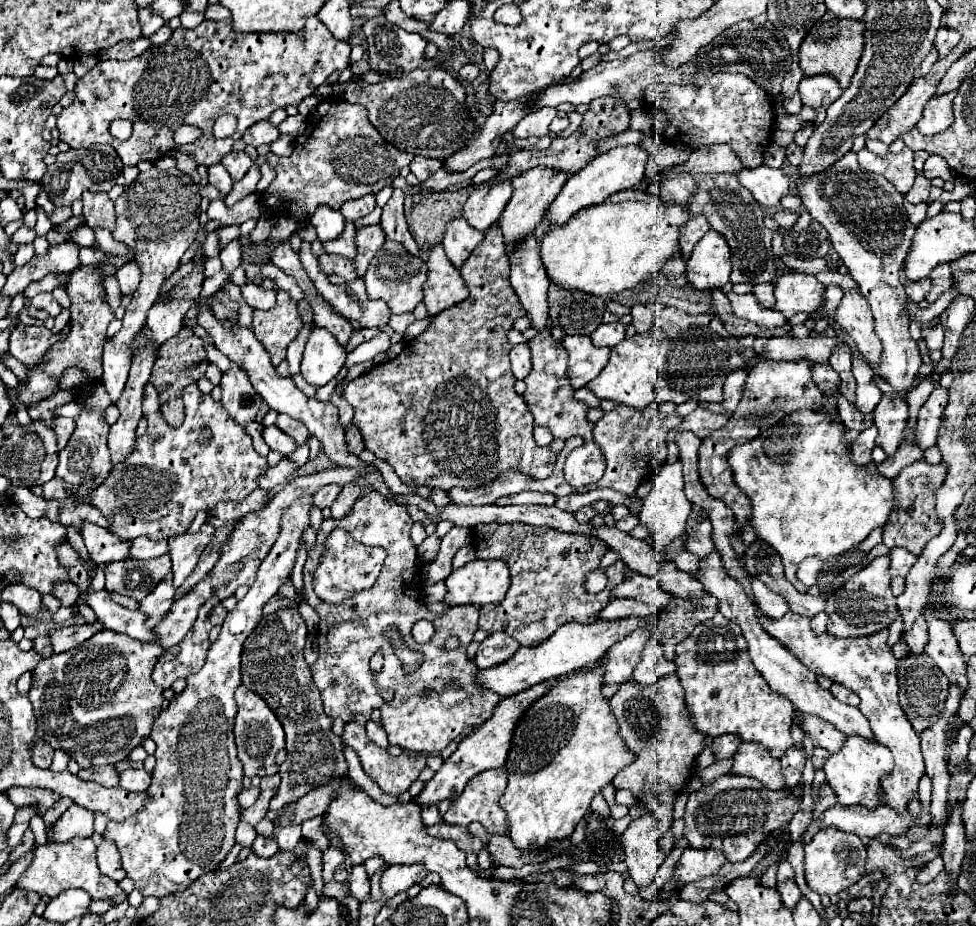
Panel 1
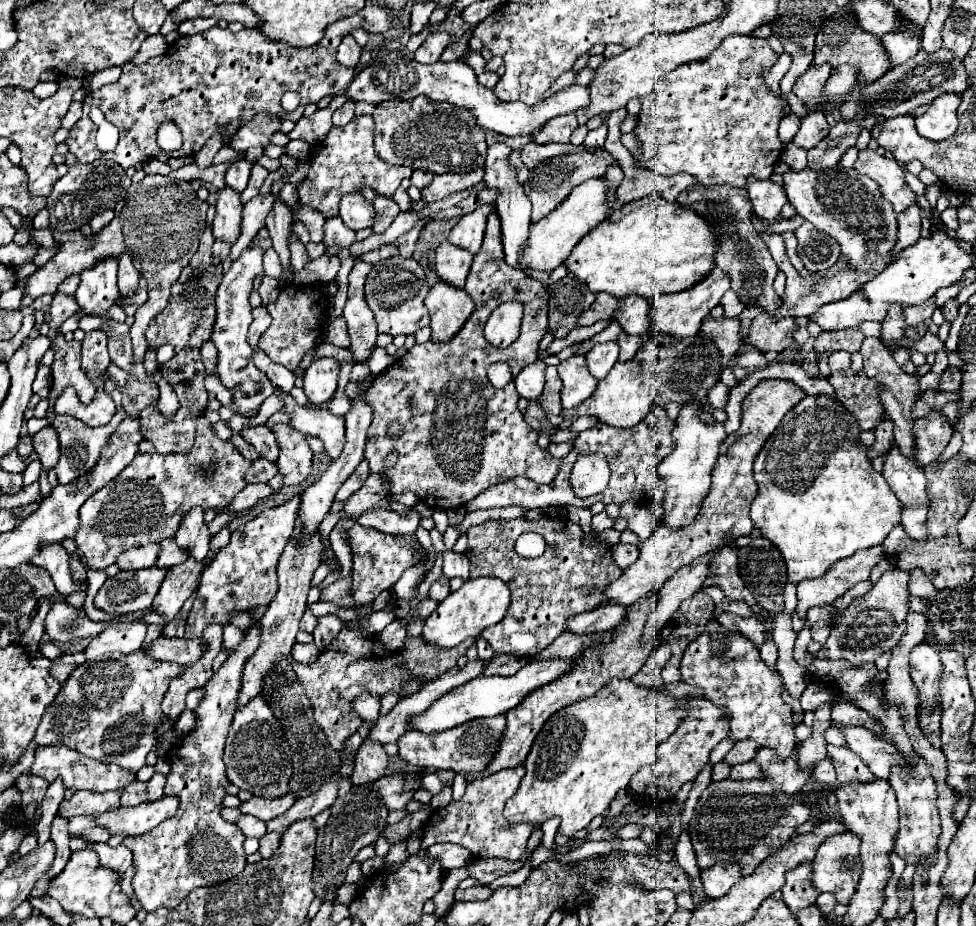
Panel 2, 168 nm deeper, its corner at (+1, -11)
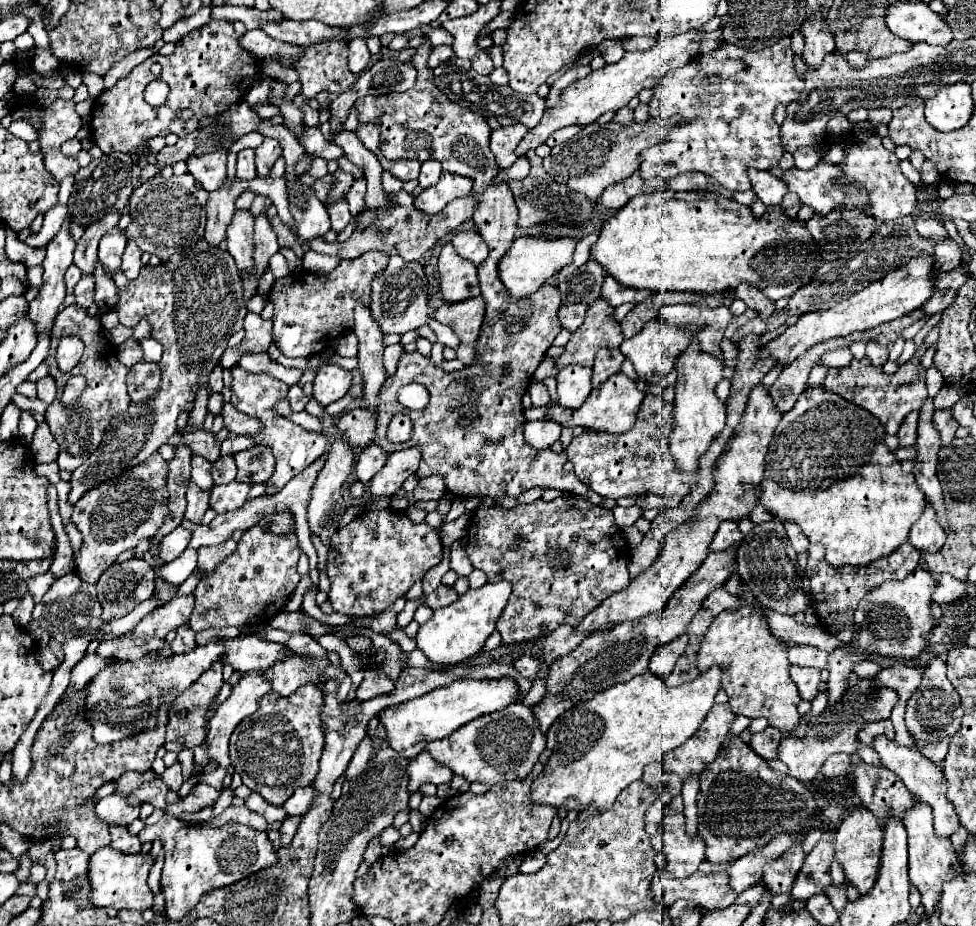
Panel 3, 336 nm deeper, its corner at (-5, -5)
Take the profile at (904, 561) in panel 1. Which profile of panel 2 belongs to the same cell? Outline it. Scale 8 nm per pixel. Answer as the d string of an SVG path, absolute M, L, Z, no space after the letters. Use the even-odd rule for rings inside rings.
M914 570L914 572L910 572L910 594L918 596L918 598L934 600L938 596L938 590L932 584L932 580L928 580L928 576L924 572Z

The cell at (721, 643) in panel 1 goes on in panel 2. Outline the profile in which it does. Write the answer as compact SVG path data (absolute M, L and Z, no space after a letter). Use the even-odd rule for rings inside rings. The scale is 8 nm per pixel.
M736 632L702 634L686 648L682 664L680 664L680 672L682 672L682 680L686 684L704 688L710 702L714 702L718 706L726 704L726 712L730 714L730 738L732 740L752 738L760 746L776 750L778 760L786 760L794 752L794 748L796 748L794 722L792 722L790 706L782 700L782 686L784 686L782 676L774 668L768 668L762 662L758 648L752 646L752 642L748 638L744 638L742 634L736 634Z

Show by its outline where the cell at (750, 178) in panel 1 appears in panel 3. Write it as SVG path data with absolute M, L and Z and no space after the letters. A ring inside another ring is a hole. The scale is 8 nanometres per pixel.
M750 168L748 170L748 178L752 182L752 190L756 192L756 196L768 206L768 208L774 208L782 202L784 194L788 192L786 190L786 184L776 178L774 174L766 172L766 170L756 170L756 168Z

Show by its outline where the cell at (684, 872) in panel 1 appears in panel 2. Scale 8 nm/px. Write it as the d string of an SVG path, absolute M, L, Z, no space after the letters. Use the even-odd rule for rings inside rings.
M730 862L730 864L714 864L712 868L702 870L702 886L708 898L712 896L724 896L728 894L728 890L742 878L740 872L740 864L738 862Z

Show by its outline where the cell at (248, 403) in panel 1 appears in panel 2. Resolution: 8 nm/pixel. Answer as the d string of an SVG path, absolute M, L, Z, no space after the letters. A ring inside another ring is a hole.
M260 246L246 248L224 274L216 296L216 324L214 324L212 342L216 344L220 354L218 374L222 384L234 394L234 404L240 412L258 408L268 396L276 394L276 388L270 384L266 374L254 366L252 348L246 342L246 332L252 322L252 306L248 302L248 296L252 292L254 278L262 272L262 258L264 258L264 250Z

